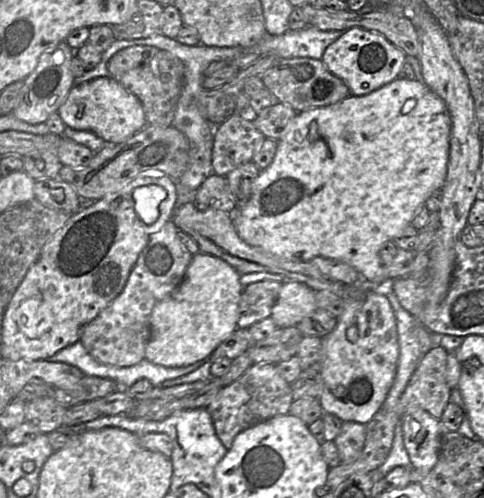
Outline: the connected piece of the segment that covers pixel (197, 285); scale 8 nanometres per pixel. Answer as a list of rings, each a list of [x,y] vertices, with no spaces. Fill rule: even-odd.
[[[202,252],[193,255],[177,289],[158,302],[152,310],[151,336],[146,345],[144,359],[171,368],[185,367],[208,359],[213,351],[237,329],[242,289],[240,274],[227,262]]]

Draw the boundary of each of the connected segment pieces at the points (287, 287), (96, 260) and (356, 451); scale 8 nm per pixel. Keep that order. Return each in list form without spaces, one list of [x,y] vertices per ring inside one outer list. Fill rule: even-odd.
[[[293,280],[282,283],[270,317],[278,328],[296,326],[317,309],[315,291]]]
[[[147,170],[129,183],[73,214],[43,246],[4,313],[1,331],[2,359],[45,360],[79,341],[84,326],[105,309],[123,290],[149,236],[158,232],[177,209],[176,181],[166,173]]]
[[[354,421],[343,422],[334,442],[340,464],[348,464],[359,458],[365,444],[365,425]]]

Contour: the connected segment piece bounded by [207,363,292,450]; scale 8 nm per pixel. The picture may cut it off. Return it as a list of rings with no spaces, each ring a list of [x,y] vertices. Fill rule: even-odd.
[[[253,364],[235,382],[222,387],[208,405],[217,437],[228,450],[235,437],[243,430],[276,416],[289,413],[292,404],[292,389],[278,372],[276,364]]]

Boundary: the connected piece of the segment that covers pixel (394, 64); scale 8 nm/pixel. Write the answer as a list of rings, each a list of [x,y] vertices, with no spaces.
[[[352,27],[326,48],[321,60],[329,72],[346,84],[350,95],[364,96],[397,79],[406,54],[384,36]]]

